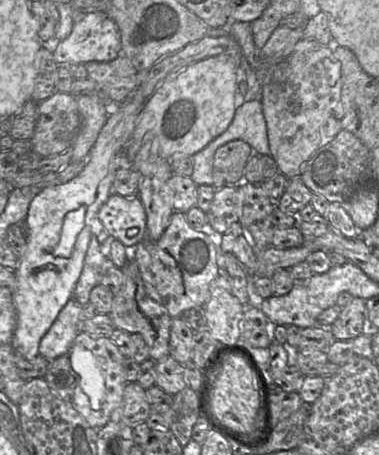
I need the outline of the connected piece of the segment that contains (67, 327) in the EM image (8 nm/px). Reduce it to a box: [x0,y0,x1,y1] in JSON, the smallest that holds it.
[39,297,83,362]

